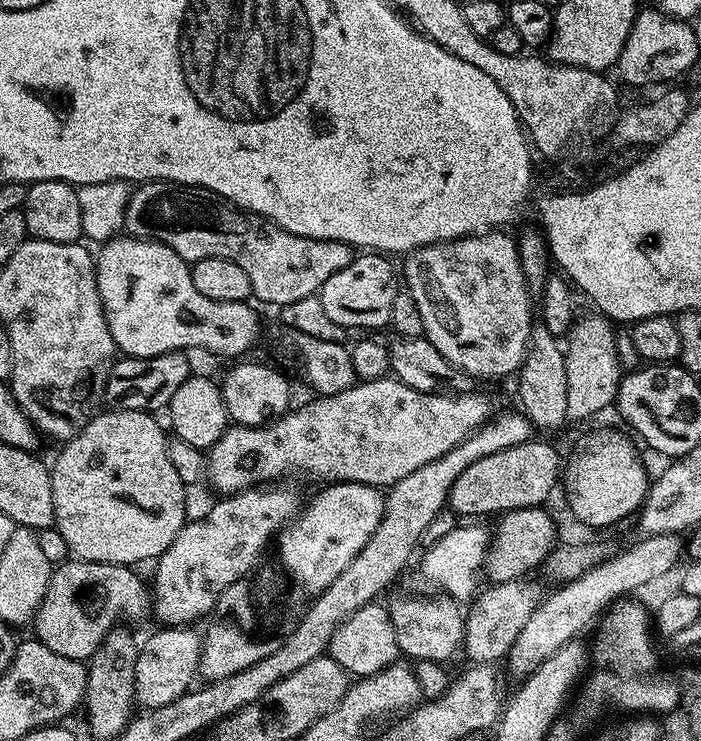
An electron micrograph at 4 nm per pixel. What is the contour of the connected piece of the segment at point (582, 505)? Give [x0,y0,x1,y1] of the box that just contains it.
[562,428,650,530]

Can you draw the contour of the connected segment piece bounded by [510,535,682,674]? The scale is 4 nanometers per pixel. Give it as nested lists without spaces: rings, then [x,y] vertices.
[[[645,535],[641,544],[632,544],[625,552],[618,556],[604,561],[595,563],[583,575],[571,579],[557,592],[552,592],[548,597],[541,599],[536,606],[536,612],[530,614],[530,622],[526,622],[526,626],[522,630],[522,634],[516,639],[510,653],[510,661],[521,674],[527,674],[541,664],[546,658],[553,656],[559,648],[566,646],[570,641],[577,639],[581,635],[583,628],[588,628],[601,614],[608,611],[617,601],[623,601],[625,598],[636,594],[640,586],[649,583],[651,579],[667,577],[672,567],[680,560],[680,552],[682,556],[682,540],[679,535],[674,536],[650,536]]]

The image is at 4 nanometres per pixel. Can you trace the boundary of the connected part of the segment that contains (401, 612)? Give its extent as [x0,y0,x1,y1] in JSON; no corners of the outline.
[390,594,466,664]

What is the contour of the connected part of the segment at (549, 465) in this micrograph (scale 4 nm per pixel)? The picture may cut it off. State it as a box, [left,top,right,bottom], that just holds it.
[447,438,562,518]

